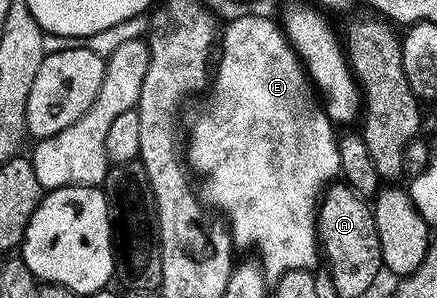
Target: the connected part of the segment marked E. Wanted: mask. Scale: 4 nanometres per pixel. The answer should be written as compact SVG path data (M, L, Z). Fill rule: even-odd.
M241 16L226 28L224 25L219 54L220 50L205 113L189 132L187 164L201 175L200 199L229 219L232 243L238 249L257 248L261 271L276 282L287 271L312 269L318 263L317 210L323 189L336 181L341 171L338 137L333 136L335 125L319 103L289 37L278 25L276 28L265 16Z

